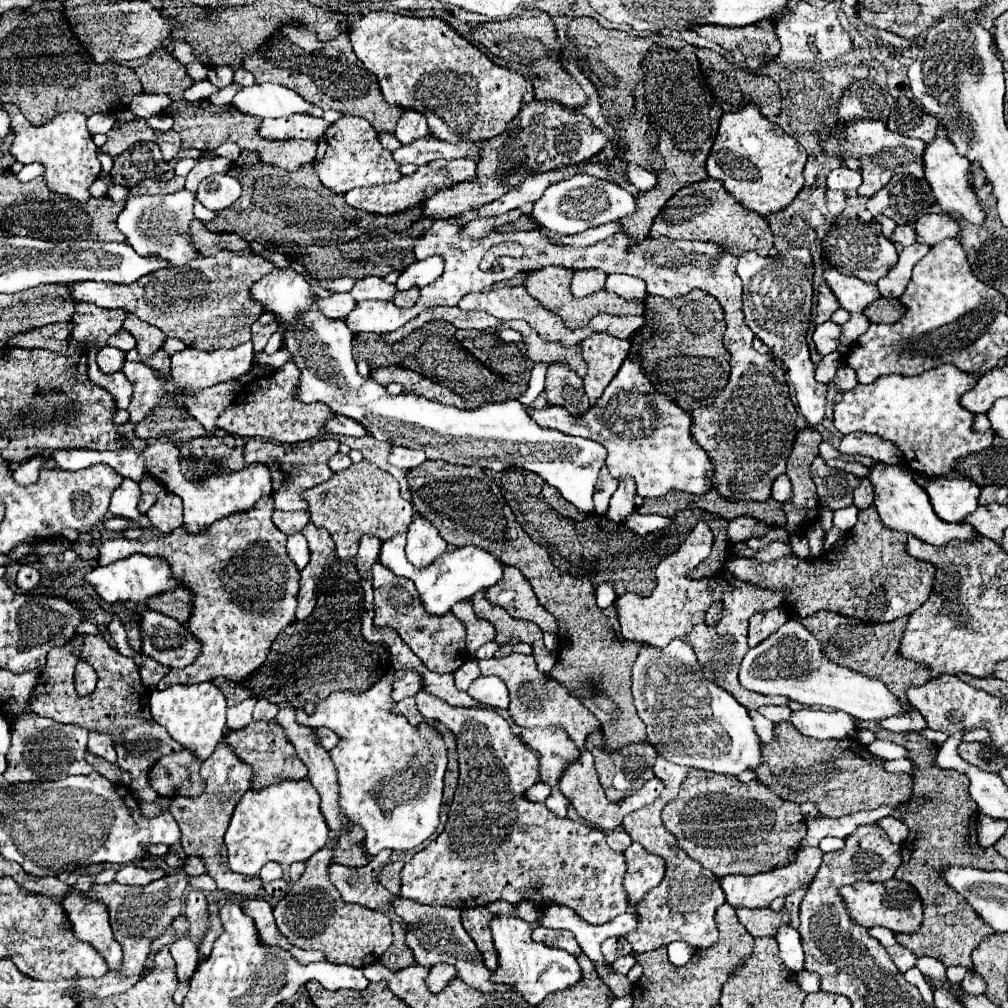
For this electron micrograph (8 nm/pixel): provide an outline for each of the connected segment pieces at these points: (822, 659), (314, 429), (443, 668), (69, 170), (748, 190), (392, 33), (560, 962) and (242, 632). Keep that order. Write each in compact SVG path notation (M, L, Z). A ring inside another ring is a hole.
M791 617L769 639L747 651L741 661L739 681L749 691L759 691L763 695L785 695L809 707L819 705L837 709L865 721L879 721L893 715L899 717L911 713L911 709L907 709L881 679L867 677L861 671L853 671L831 661L819 647L819 641L795 617Z
M285 363L275 373L253 379L251 383L243 385L243 391L239 393L237 401L231 403L221 417L217 419L217 427L225 429L231 435L239 437L257 437L265 441L279 441L279 443L303 443L313 437L319 437L325 433L325 423L335 417L331 407L325 403L303 403L295 397L299 389L301 371L295 363Z
M373 565L373 589L375 589L375 625L393 627L401 639L411 647L411 651L423 661L429 671L435 673L453 673L461 663L467 661L465 651L465 623L461 623L453 613L431 615L421 605L419 593L411 579L397 577L385 565Z
M5 103L5 111L11 117L11 129L15 133L15 143L11 153L21 163L39 161L45 165L45 181L51 191L64 194L72 199L89 199L89 183L95 181L101 173L101 163L97 159L97 145L91 139L87 129L87 117L79 111L65 111L55 119L47 121L41 127L35 127L27 121L23 111L15 103Z
M747 105L737 113L725 113L719 133L707 159L707 173L723 181L725 189L747 209L769 217L785 209L805 185L803 167L807 151L789 137L777 123L761 115L757 105Z
M377 11L351 23L351 45L357 59L377 75L383 97L399 107L413 107L427 117L429 129L441 139L491 139L519 113L521 97L527 91L527 79L513 69L499 67L473 43L461 37L449 23L439 17L405 17Z
M495 915L491 921L491 933L495 949L499 953L499 969L493 973L493 981L511 983L531 1005L541 1003L549 993L573 987L581 979L581 967L575 955L561 949L551 949L531 939L533 925L509 915Z
M271 495L261 497L251 509L227 515L203 531L189 533L175 529L163 539L147 543L129 539L109 539L99 549L99 565L109 565L131 551L161 555L169 559L173 575L181 579L195 595L193 617L187 627L203 643L201 655L183 669L169 669L157 689L173 683L193 685L225 677L233 683L247 681L267 659L275 637L295 621L299 595L299 569L285 549L287 535L273 521Z

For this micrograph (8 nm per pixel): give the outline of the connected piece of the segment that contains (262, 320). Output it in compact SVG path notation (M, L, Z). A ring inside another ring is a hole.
M265 311L255 323L253 323L253 347L255 347L255 351L263 351L263 347L267 345L267 341L269 341L269 337L275 333L279 329L279 321L277 321L277 317L273 315L273 313L269 313L269 311Z

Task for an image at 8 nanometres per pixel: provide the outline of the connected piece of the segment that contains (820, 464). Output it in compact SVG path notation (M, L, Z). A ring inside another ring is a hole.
M815 457L811 465L811 479L817 485L817 495L823 507L835 511L853 503L853 487L859 479L837 467L829 467L823 457Z

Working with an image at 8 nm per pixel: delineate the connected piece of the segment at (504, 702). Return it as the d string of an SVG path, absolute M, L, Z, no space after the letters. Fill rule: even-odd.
M479 677L479 679L475 679L467 693L477 701L493 705L497 709L507 709L509 707L507 687L497 677Z

